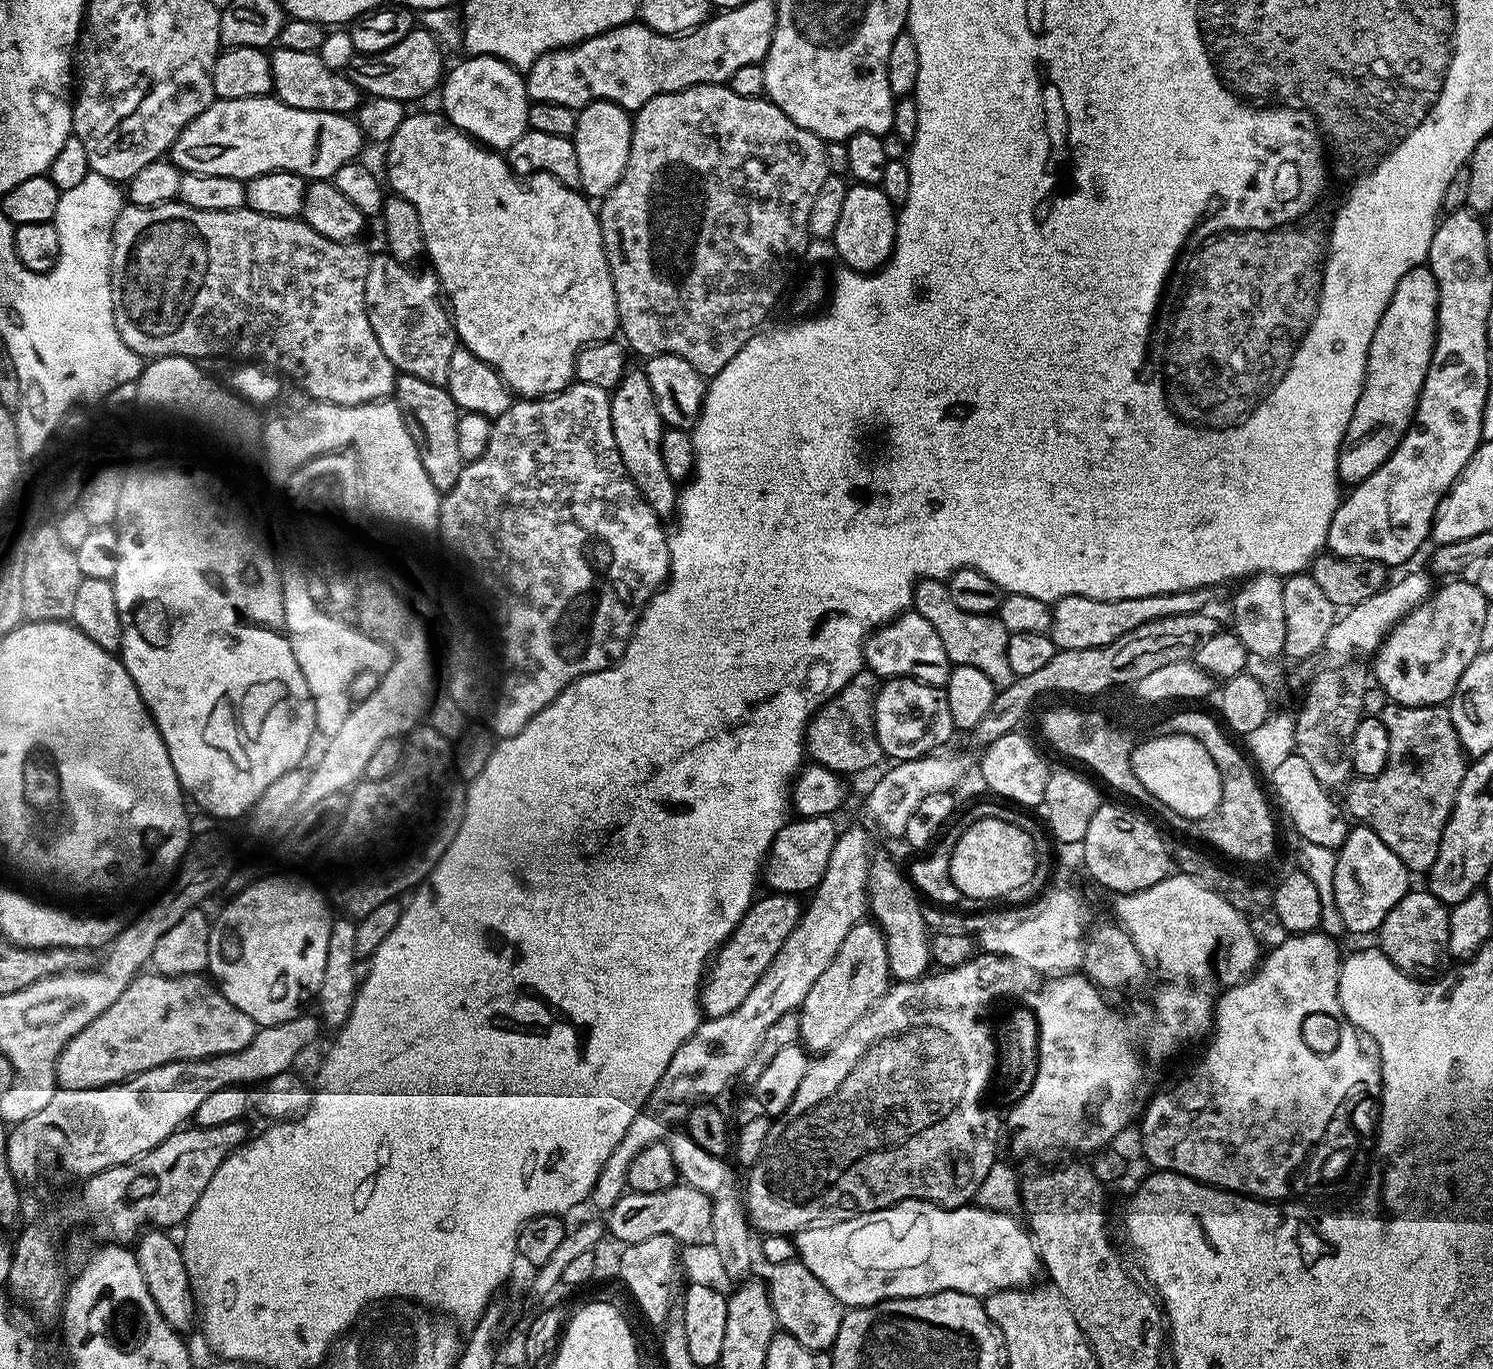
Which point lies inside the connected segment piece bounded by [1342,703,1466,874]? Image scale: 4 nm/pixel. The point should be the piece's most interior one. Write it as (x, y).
(1408, 805)

